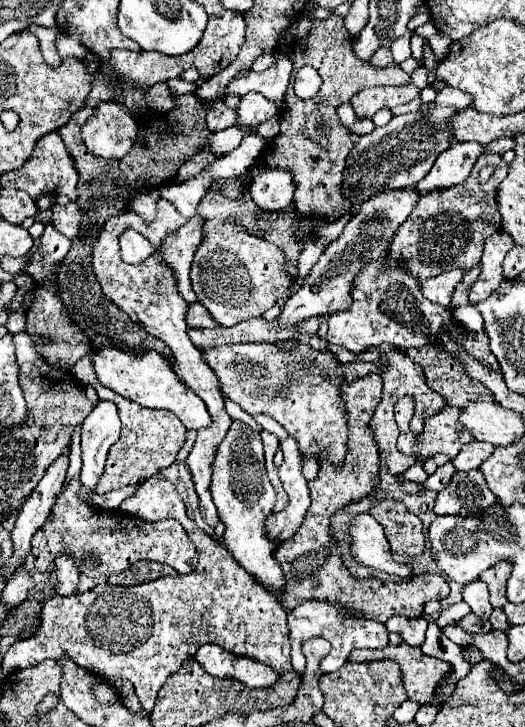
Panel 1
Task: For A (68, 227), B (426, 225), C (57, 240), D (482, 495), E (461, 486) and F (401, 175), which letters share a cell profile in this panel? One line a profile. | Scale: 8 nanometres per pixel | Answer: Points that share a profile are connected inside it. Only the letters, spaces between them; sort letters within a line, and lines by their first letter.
A
B
C
D E
F

